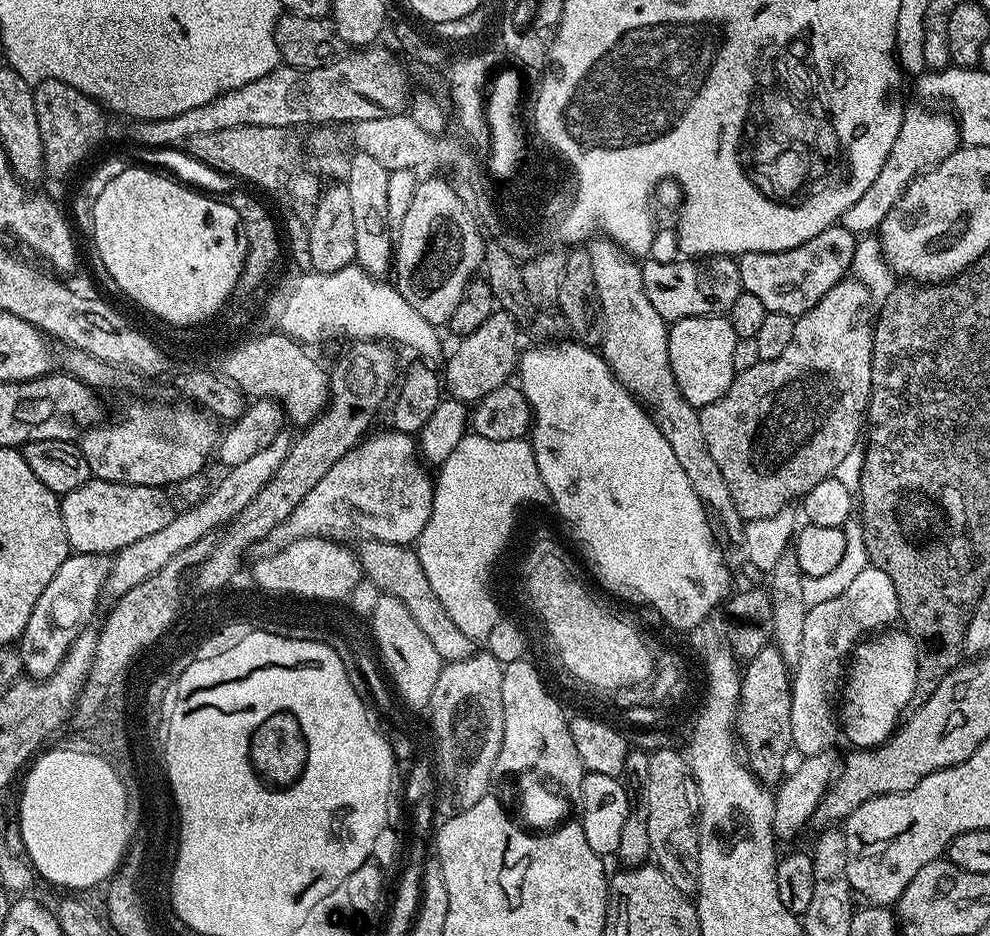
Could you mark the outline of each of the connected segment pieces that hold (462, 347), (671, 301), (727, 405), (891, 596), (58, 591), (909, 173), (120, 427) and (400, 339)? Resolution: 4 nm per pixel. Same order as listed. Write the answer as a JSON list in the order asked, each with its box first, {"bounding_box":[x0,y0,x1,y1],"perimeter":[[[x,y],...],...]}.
[{"bounding_box":[442,310,522,402],"perimeter":[[[496,310],[486,322],[482,322],[482,326],[478,326],[478,330],[474,330],[474,334],[457,343],[460,345],[453,350],[444,372],[442,368],[442,384],[451,399],[475,402],[513,379],[522,351],[520,328],[516,324],[519,324],[517,317]]]},{"bounding_box":[640,254,741,322],"perimeter":[[[713,254],[707,258],[679,258],[673,264],[663,264],[660,260],[648,258],[643,261],[640,273],[646,286],[646,298],[654,305],[654,310],[665,322],[675,322],[695,316],[722,316],[734,306],[734,298],[741,292],[740,275],[736,260],[728,254]]]},{"bounding_box":[699,278,874,521],"perimeter":[[[845,278],[839,280],[810,310],[806,310],[800,316],[795,317],[794,338],[790,338],[790,346],[778,358],[761,360],[750,369],[737,371],[736,377],[730,382],[728,392],[722,394],[714,402],[710,402],[699,409],[702,422],[702,434],[706,438],[706,446],[710,446],[710,458],[714,458],[718,470],[722,470],[722,478],[726,478],[726,486],[730,486],[730,494],[734,498],[734,506],[738,510],[741,521],[761,520],[778,514],[778,510],[789,507],[793,502],[799,501],[818,482],[822,482],[827,476],[835,473],[838,462],[846,458],[857,447],[856,439],[861,439],[862,429],[866,424],[868,411],[868,399],[872,396],[872,330],[874,327],[874,301],[871,292],[861,280]]]},{"bounding_box":[790,566,900,757],"perimeter":[[[869,566],[866,570],[862,570],[862,574],[858,574],[858,578],[854,578],[854,582],[850,582],[850,586],[846,586],[846,590],[842,590],[842,594],[838,594],[838,598],[830,598],[826,602],[818,602],[811,605],[806,614],[806,622],[803,623],[803,639],[802,639],[802,655],[799,657],[798,664],[792,672],[792,705],[790,706],[790,730],[792,731],[792,747],[799,753],[801,757],[813,756],[814,754],[822,754],[829,751],[833,747],[832,743],[835,742],[836,736],[838,740],[838,708],[832,705],[832,699],[837,699],[838,693],[842,688],[842,681],[846,676],[846,669],[850,664],[850,657],[857,644],[865,639],[869,634],[875,634],[881,630],[887,629],[889,626],[897,623],[900,615],[900,603],[898,602],[898,594],[894,590],[894,582],[890,582],[889,576],[882,570]]]},{"bounding_box":[18,552,112,680],"perimeter":[[[78,552],[69,554],[66,562],[58,566],[54,578],[42,590],[38,602],[34,602],[34,610],[30,614],[30,622],[26,622],[26,630],[20,635],[18,651],[24,663],[24,672],[29,677],[45,680],[66,658],[70,646],[81,632],[85,631],[88,619],[96,608],[96,599],[102,596],[104,579],[112,569],[112,560],[102,552]]]},{"bounding_box":[842,107,961,234],"perimeter":[[[920,107],[924,108],[912,108],[904,112],[904,121],[898,130],[898,138],[894,138],[890,158],[886,158],[878,178],[870,182],[866,194],[862,194],[862,198],[858,198],[858,202],[854,202],[850,210],[846,210],[842,221],[842,226],[846,230],[857,234],[875,233],[879,229],[882,218],[886,218],[886,214],[904,193],[908,183],[916,179],[921,172],[926,172],[935,164],[941,164],[943,160],[950,158],[950,154],[954,154],[956,149],[961,147],[960,125],[947,111],[931,112],[928,109],[931,107]]]},{"bounding_box":[78,404,218,489],"perimeter":[[[128,404],[124,408],[128,420],[112,420],[109,424],[101,422],[87,429],[79,437],[78,447],[88,464],[89,473],[106,482],[162,489],[198,475],[204,468],[204,455],[211,448],[213,451],[217,443],[218,428],[216,432],[217,425],[203,411],[192,406],[184,407],[188,408]]]},{"bounding_box":[279,263,440,362],"perimeter":[[[355,263],[342,270],[333,272],[305,271],[306,274],[292,288],[292,293],[284,300],[284,309],[280,312],[279,331],[293,340],[300,341],[305,346],[313,346],[319,340],[328,340],[331,336],[349,336],[349,341],[388,341],[405,344],[417,352],[419,359],[424,362],[436,362],[440,356],[440,336],[437,325],[426,324],[422,314],[402,298],[391,283],[383,282],[377,277],[364,272]]]}]

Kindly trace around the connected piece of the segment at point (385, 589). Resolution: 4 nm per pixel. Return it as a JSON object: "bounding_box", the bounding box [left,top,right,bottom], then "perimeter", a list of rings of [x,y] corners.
{"bounding_box":[358,539,474,660],"perimeter":[[[365,539],[364,545],[358,548],[360,571],[370,582],[380,589],[381,593],[398,598],[410,614],[422,626],[430,642],[434,642],[434,650],[438,650],[441,660],[461,660],[474,655],[474,641],[458,626],[454,626],[454,618],[446,614],[446,606],[438,602],[434,590],[430,590],[430,581],[426,579],[426,570],[422,570],[422,562],[418,562],[415,551],[403,544],[387,544],[381,540]]]}

